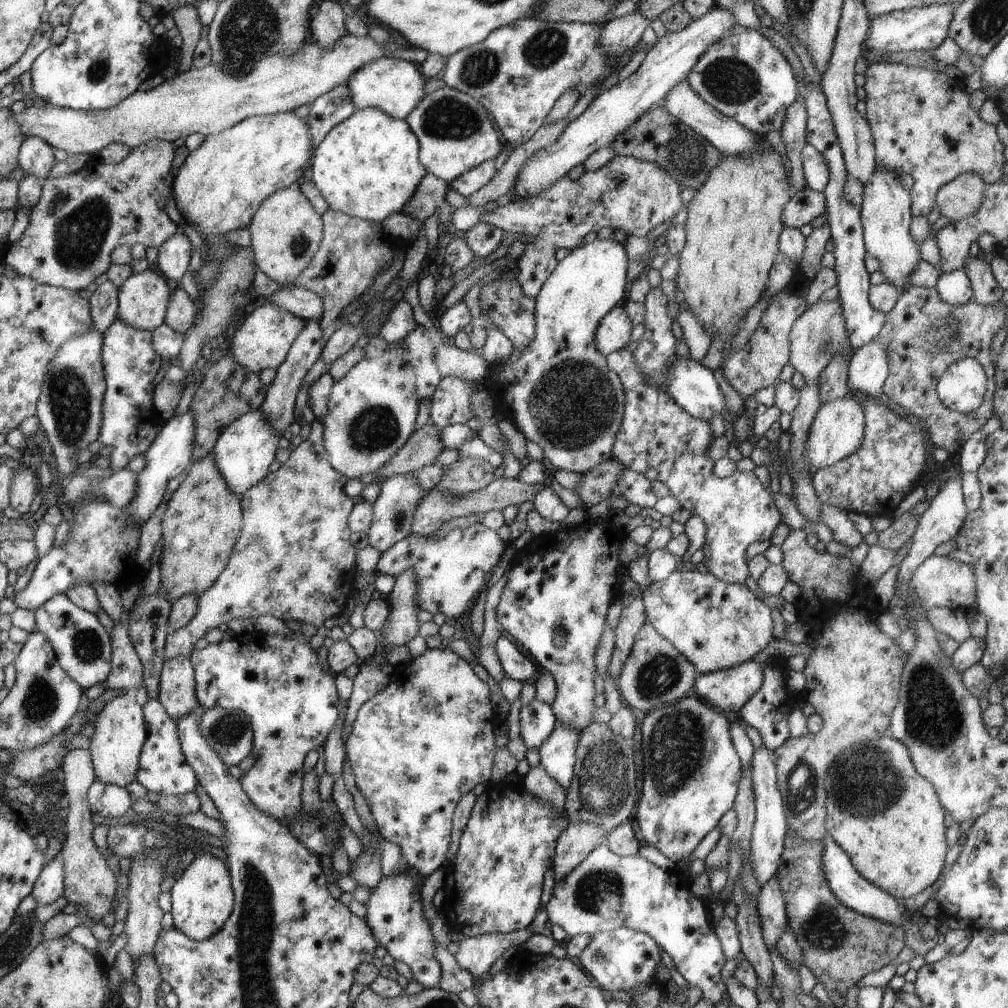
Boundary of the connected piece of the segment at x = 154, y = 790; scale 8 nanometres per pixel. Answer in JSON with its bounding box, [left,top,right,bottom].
[136,698,199,796]

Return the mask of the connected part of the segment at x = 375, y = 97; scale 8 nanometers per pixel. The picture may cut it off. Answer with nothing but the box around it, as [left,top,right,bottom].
[346,57,426,119]

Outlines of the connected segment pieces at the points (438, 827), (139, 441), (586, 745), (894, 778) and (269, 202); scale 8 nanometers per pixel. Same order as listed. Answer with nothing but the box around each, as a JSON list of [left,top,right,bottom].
[[346,643,497,877],[99,318,162,472],[565,721,638,833],[824,736,949,902],[247,183,322,284]]

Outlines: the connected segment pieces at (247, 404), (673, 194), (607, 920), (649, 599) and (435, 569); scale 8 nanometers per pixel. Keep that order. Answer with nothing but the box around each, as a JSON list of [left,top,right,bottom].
[[189,350,267,460],[479,157,683,299],[545,846,727,1004],[641,570,773,674],[375,523,508,623]]

